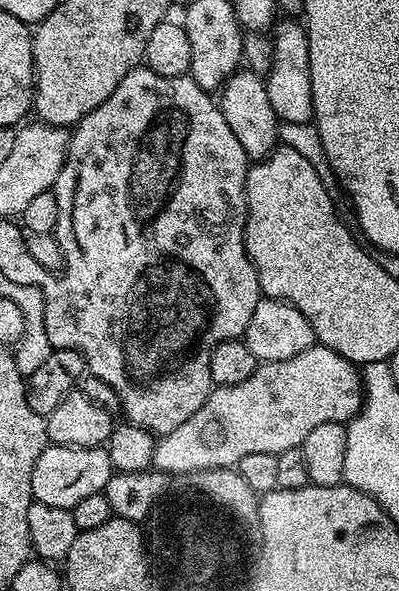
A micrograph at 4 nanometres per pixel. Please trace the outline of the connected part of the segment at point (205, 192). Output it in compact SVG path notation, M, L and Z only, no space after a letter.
M137 68L137 69L135 69L135 70L131 70L131 72L130 72L130 73L129 73L129 74L127 74L127 76L126 76L126 77L125 77L125 78L123 78L123 80L122 80L122 81L120 81L120 83L119 83L119 84L118 84L118 88L114 88L114 92L110 92L110 96L109 96L109 97L108 97L108 98L107 98L107 100L106 100L106 101L104 101L104 102L103 102L103 104L101 104L101 105L100 105L100 106L99 106L99 107L98 107L98 108L94 108L94 112L90 112L90 113L89 113L89 114L87 114L87 116L86 116L86 117L84 117L84 118L83 118L83 119L82 119L82 121L80 121L80 123L79 123L79 124L78 124L78 125L77 125L77 126L76 126L76 127L75 127L75 129L73 129L73 130L72 130L72 131L71 131L71 134L70 134L70 137L69 137L69 140L68 140L68 155L70 155L70 156L71 156L71 158L84 158L84 180L94 180L94 182L98 182L98 184L96 184L96 186L98 186L98 188L100 188L100 190L102 190L102 192L106 192L106 196L108 196L108 198L110 198L110 204L112 204L112 214L116 214L116 212L118 212L118 230L116 230L116 232L118 232L118 234L116 234L116 238L104 238L104 246L98 246L98 248L102 248L102 252L100 252L100 250L98 250L98 256L96 256L96 258L94 258L94 256L92 256L92 258L90 258L90 260L88 260L88 258L86 258L86 256L84 256L84 250L82 250L82 246L80 246L80 242L76 242L76 238L64 238L64 242L63 242L63 243L62 243L62 244L61 244L61 245L60 245L60 248L61 248L61 250L68 250L68 254L67 254L67 256L65 256L65 257L64 257L64 258L63 258L63 267L62 267L62 269L61 269L61 270L60 270L60 271L59 271L59 273L56 273L56 272L53 272L53 271L51 271L51 270L48 270L48 271L47 271L47 272L45 272L45 273L44 273L44 274L40 274L40 290L41 290L41 294L42 294L42 296L43 296L43 297L44 297L44 324L45 324L45 334L46 334L46 336L48 336L48 337L49 337L49 344L50 344L50 345L51 345L51 346L52 346L52 348L53 348L53 350L76 350L76 351L78 351L78 352L79 352L79 354L80 354L80 355L81 355L81 356L83 356L83 357L84 357L84 364L85 364L85 367L86 367L86 370L87 370L87 373L88 373L88 374L89 374L89 375L91 375L91 377L93 377L93 378L97 378L97 379L98 379L98 380L102 380L102 381L103 381L103 382L105 382L105 383L106 383L106 384L110 384L110 385L111 385L111 386L112 386L112 387L113 387L113 388L114 388L114 392L118 392L118 396L119 396L119 397L120 397L120 408L121 408L121 411L122 411L122 414L123 414L123 417L125 417L125 416L126 416L126 417L128 417L128 418L125 418L125 419L127 419L127 421L128 421L128 422L129 422L129 423L131 423L131 425L133 425L133 426L141 426L141 427L142 427L142 429L143 429L143 430L148 430L148 431L150 431L150 432L151 432L151 434L153 434L153 435L154 435L154 436L163 436L163 435L165 435L165 434L169 434L169 433L170 433L170 432L174 432L174 428L178 428L178 424L186 424L186 420L190 420L190 416L194 416L194 412L198 412L198 408L202 408L202 404L206 404L206 400L207 400L207 399L208 399L208 396L209 396L209 394L211 394L211 393L212 393L212 391L213 391L213 389L214 389L214 387L213 387L213 384L212 384L212 377L211 377L211 376L210 376L210 364L211 364L211 363L212 363L212 351L213 351L213 350L215 350L215 349L216 349L216 346L217 346L217 345L218 345L218 344L222 344L222 343L223 343L223 342L231 342L231 341L233 341L233 340L240 340L240 339L243 339L243 337L244 337L244 333L245 333L245 332L246 332L246 328L247 328L247 327L248 327L248 325L249 325L249 324L250 324L250 316L254 316L254 308L258 308L258 304L259 304L259 303L260 303L260 299L261 299L261 297L262 297L262 295L261 295L261 293L260 293L260 285L259 285L259 284L258 284L258 276L257 276L257 275L256 275L256 269L255 269L255 268L254 268L254 264L253 264L253 263L252 263L252 261L251 261L251 260L250 260L250 256L249 256L249 255L248 255L248 250L247 250L247 249L246 249L246 248L245 248L245 246L244 246L244 218L245 218L245 216L246 216L246 215L247 215L247 214L248 214L248 201L247 201L247 200L246 200L246 196L245 196L245 195L244 195L244 189L245 189L245 188L246 188L246 176L247 176L247 175L248 175L248 167L249 167L249 165L250 165L250 159L249 159L249 156L248 156L248 153L247 153L247 152L245 152L245 150L244 150L244 149L243 149L243 148L242 148L242 144L238 144L238 139L236 139L236 137L235 137L235 136L234 136L234 132L230 132L230 124L226 124L226 116L222 116L222 112L221 112L221 111L220 111L220 108L219 108L219 105L218 105L218 102L217 102L217 99L216 99L216 98L215 98L215 97L213 97L213 95L212 95L212 94L211 94L211 93L209 93L209 91L207 91L207 90L204 90L204 89L203 89L203 88L201 88L201 87L200 87L200 86L199 86L199 84L198 84L198 83L196 83L196 82L195 82L195 81L194 81L194 79L192 79L192 78L191 78L191 76L158 76L158 72L154 72L154 71L153 71L153 70L150 70L150 69L147 69L147 68Z

